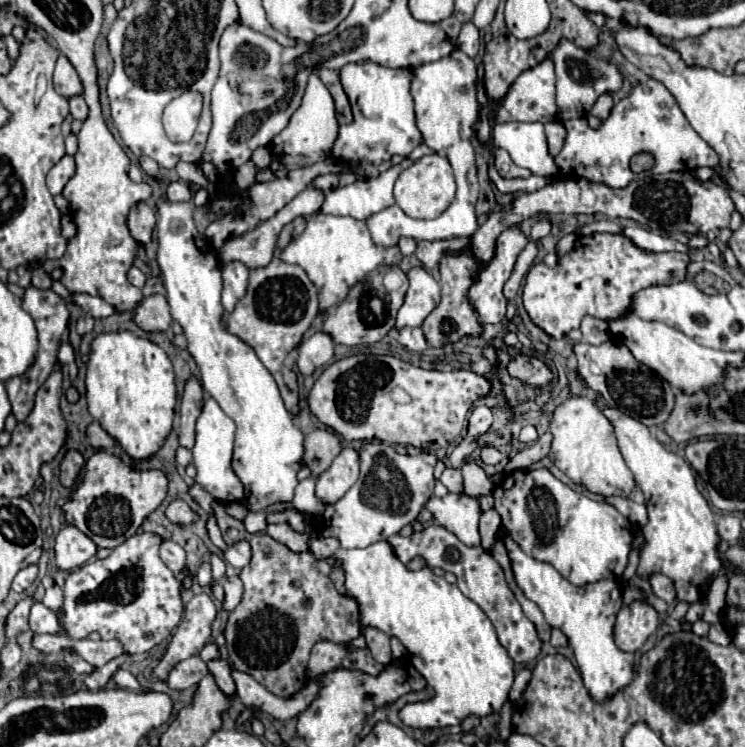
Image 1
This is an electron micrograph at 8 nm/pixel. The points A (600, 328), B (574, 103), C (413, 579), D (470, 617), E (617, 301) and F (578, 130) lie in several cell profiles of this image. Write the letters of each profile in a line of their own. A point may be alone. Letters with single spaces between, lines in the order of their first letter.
A
B
C D
E
F

